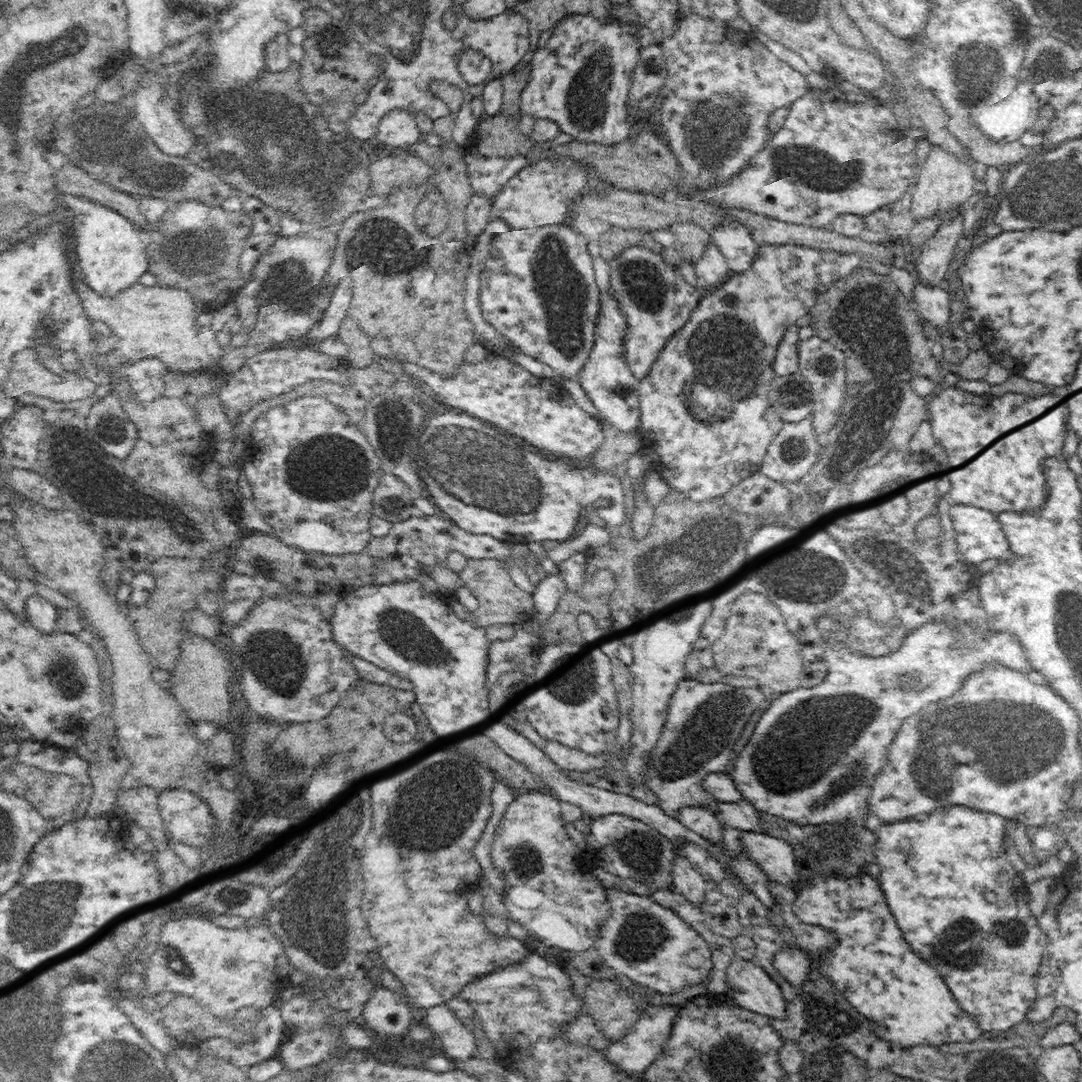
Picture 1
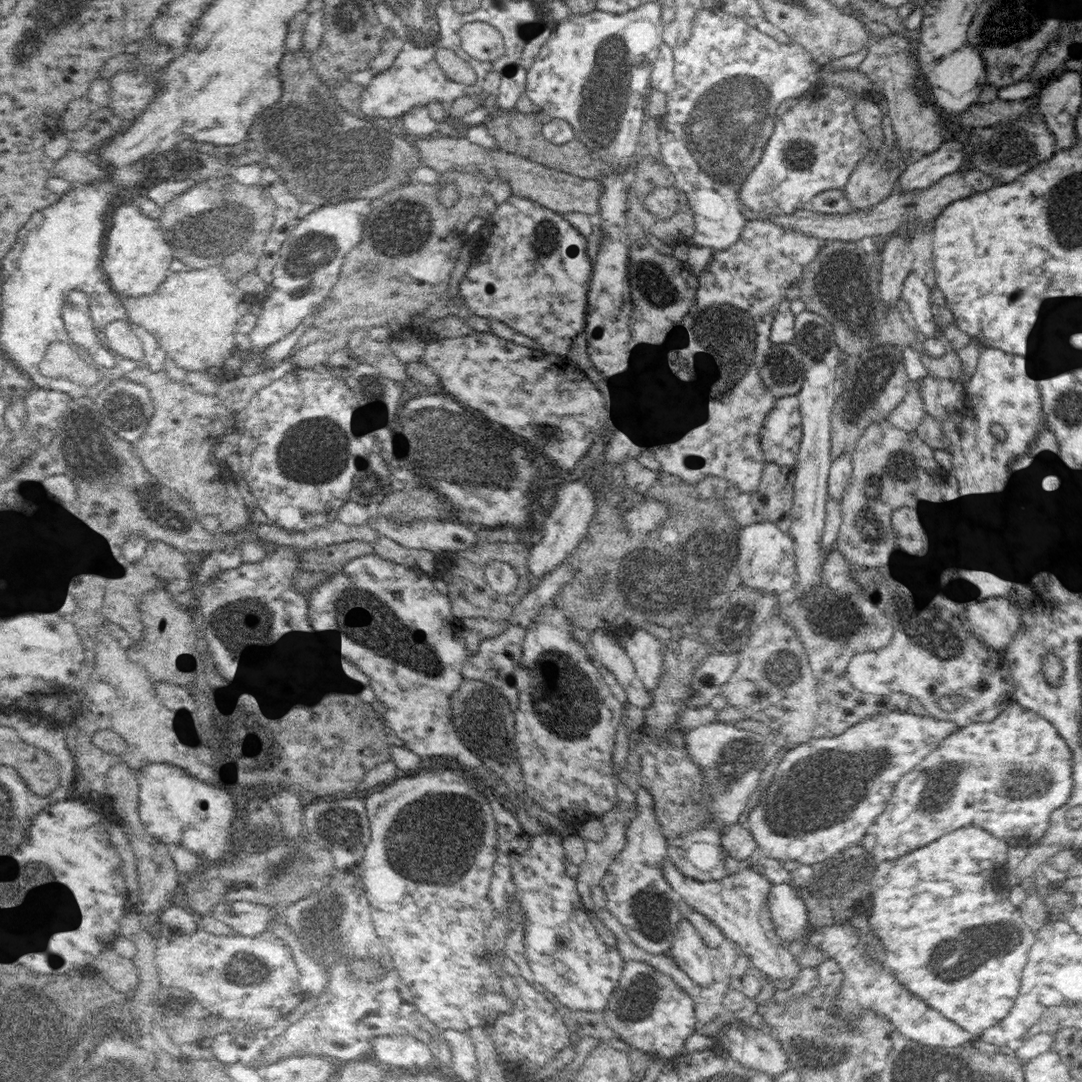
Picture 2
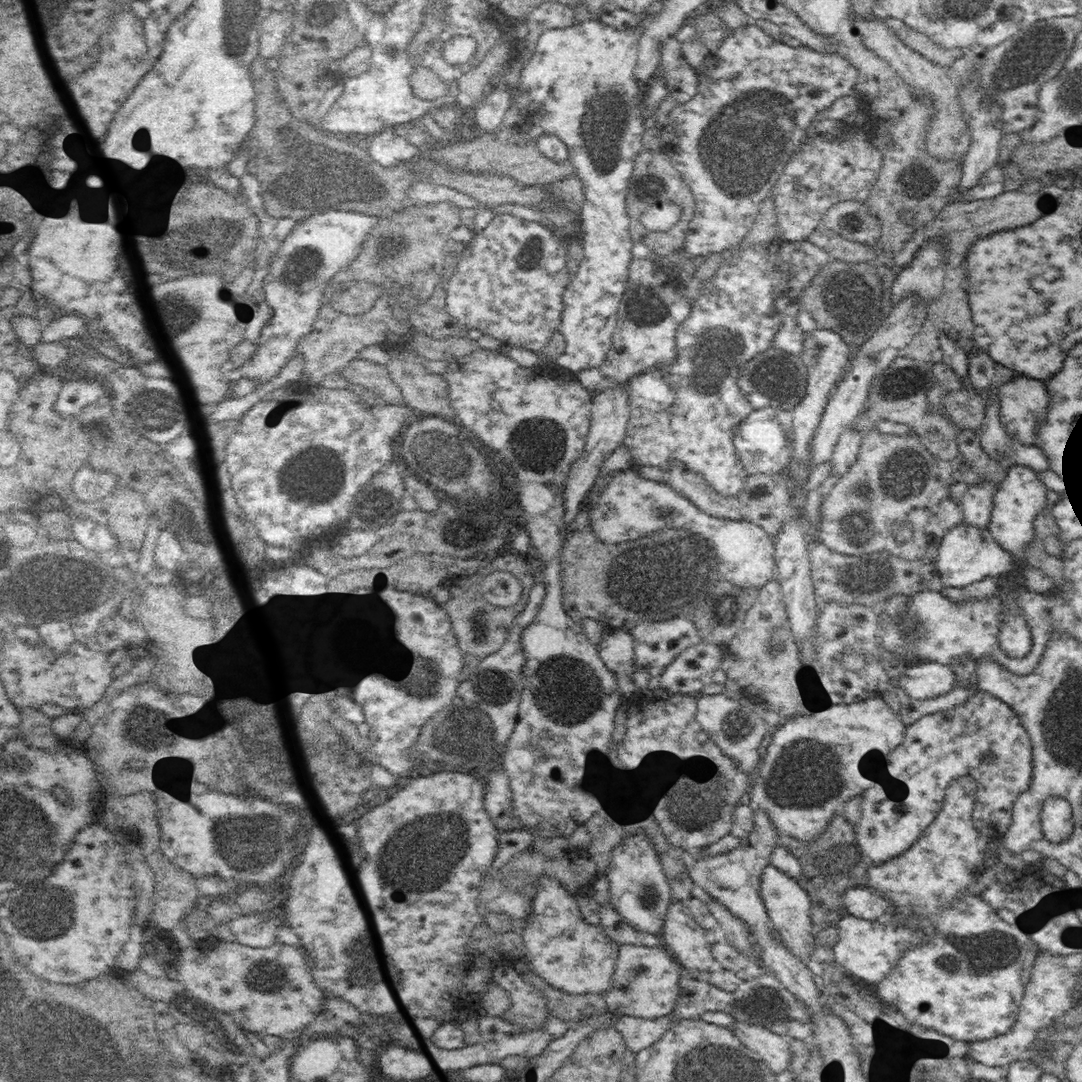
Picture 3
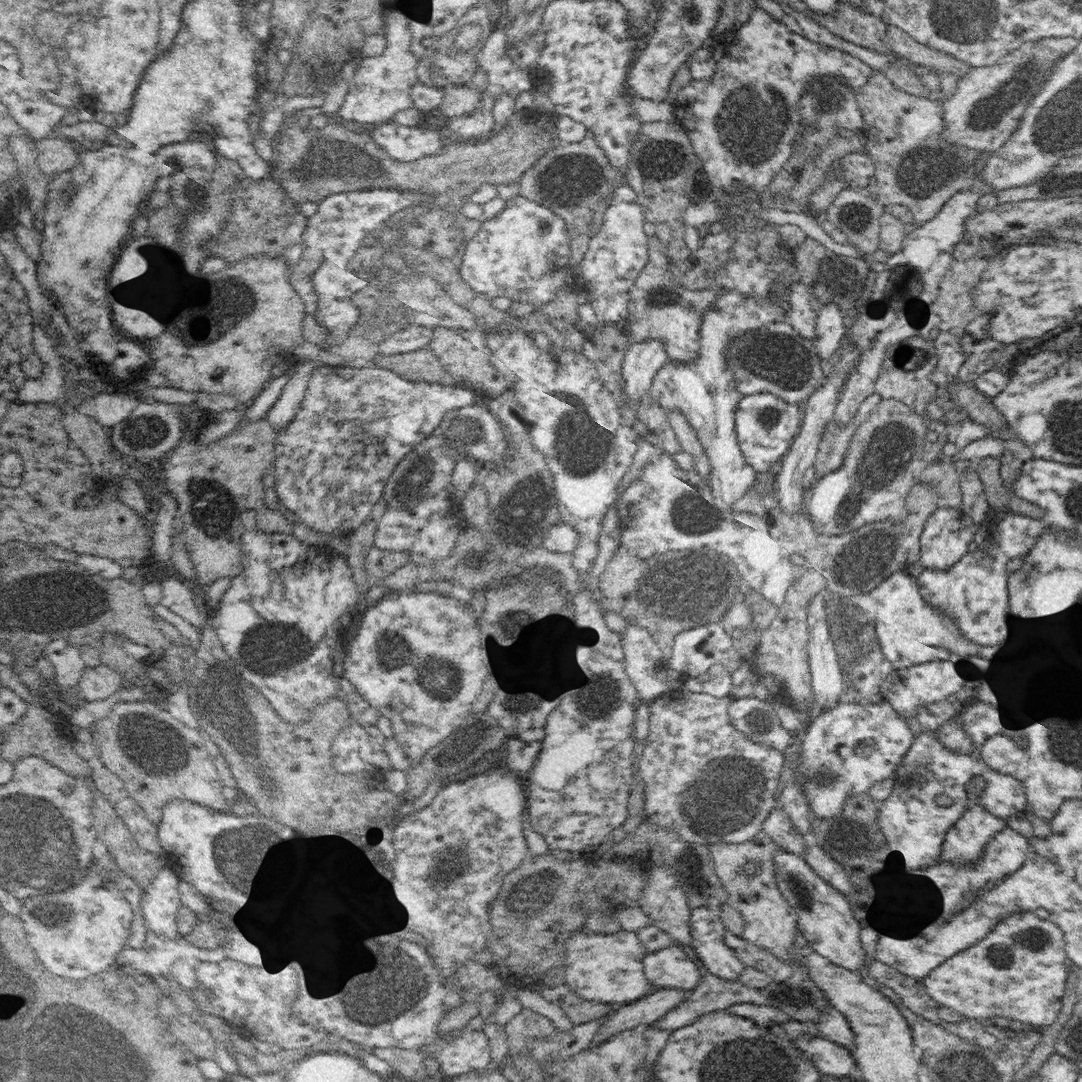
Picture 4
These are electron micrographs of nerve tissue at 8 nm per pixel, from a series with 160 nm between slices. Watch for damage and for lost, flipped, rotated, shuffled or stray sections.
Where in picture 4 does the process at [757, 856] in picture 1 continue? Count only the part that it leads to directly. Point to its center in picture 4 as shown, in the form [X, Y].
[827, 925]

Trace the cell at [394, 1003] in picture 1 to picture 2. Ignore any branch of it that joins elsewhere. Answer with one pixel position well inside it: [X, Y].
[408, 1051]

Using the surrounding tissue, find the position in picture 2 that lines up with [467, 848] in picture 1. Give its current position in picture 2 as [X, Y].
[468, 885]

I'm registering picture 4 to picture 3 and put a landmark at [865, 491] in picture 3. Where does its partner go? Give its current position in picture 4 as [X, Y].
[855, 469]

